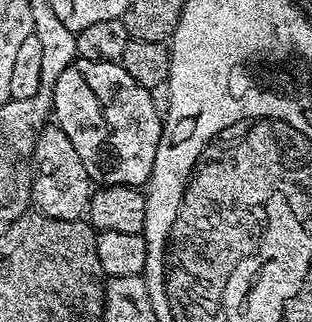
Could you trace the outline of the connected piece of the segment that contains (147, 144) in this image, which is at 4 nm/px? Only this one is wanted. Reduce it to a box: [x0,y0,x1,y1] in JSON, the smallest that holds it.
[51,58,164,189]

